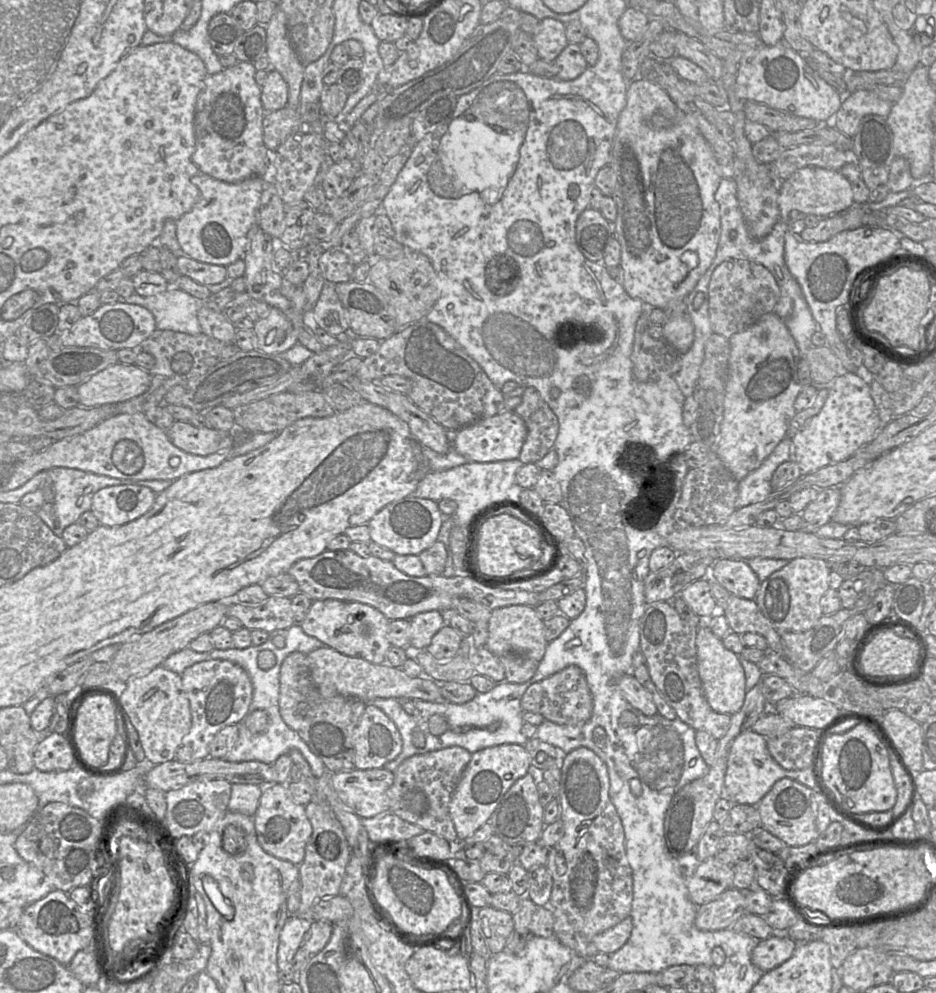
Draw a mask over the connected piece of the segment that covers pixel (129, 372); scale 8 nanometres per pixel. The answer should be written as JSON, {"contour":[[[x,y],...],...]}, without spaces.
{"contour":[[[116,363],[77,386],[79,406],[117,404],[142,395],[151,384],[149,372],[136,364]]]}

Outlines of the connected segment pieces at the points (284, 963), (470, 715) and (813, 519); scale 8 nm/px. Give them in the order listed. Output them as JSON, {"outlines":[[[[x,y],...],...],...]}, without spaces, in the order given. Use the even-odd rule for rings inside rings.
{"outlines":[[[[290,915],[280,932],[277,951],[278,969],[292,968],[292,959],[302,945],[305,934],[310,929],[313,921],[309,918]]],[[[530,681],[524,683],[499,682],[490,691],[486,693],[478,692],[472,700],[464,704],[413,699],[418,716],[407,714],[395,698],[373,699],[367,704],[372,704],[382,710],[394,722],[403,742],[400,754],[392,761],[386,763],[383,768],[393,772],[405,759],[415,754],[424,754],[451,746],[460,746],[472,754],[483,748],[501,744],[524,745],[528,738],[521,732],[521,727],[524,723],[524,711],[521,708],[520,701],[529,686]],[[434,714],[443,716],[447,721],[447,730],[440,736],[432,735],[428,728],[429,718]],[[414,728],[419,728],[425,736],[423,748],[417,748],[412,743],[412,731]]],[[[830,487],[825,489],[819,489],[819,494],[817,498],[810,502],[804,511],[801,513],[803,519],[806,521],[805,530],[799,530],[804,532],[812,532],[819,527],[827,524],[831,521],[833,514],[835,513],[841,499],[840,487]]]]}

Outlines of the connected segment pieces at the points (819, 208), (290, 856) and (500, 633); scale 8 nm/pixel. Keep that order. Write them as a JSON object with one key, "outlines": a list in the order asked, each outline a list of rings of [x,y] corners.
{"outlines":[[[[807,166],[795,171],[790,177],[779,182],[778,206],[780,220],[785,223],[788,223],[788,215],[792,210],[824,218],[845,211],[853,205],[851,182],[834,170]]],[[[274,783],[263,789],[253,820],[258,843],[266,853],[294,865],[302,863],[312,826],[306,816],[305,805],[291,799],[286,784]]],[[[511,605],[491,611],[488,621],[488,638],[486,646],[497,657],[517,654],[534,661],[541,661],[548,642],[544,636],[544,622],[537,615],[535,607],[527,605]]]]}

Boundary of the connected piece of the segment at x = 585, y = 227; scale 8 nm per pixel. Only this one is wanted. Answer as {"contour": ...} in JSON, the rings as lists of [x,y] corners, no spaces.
{"contour":[[[588,207],[576,222],[576,243],[590,261],[602,262],[609,237],[614,235],[614,223],[607,221],[600,211]]]}

